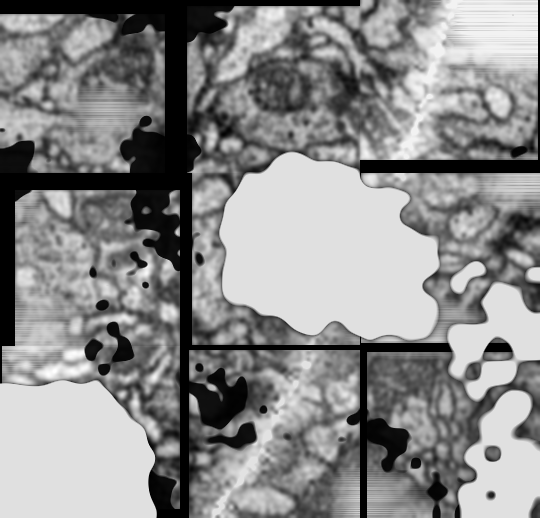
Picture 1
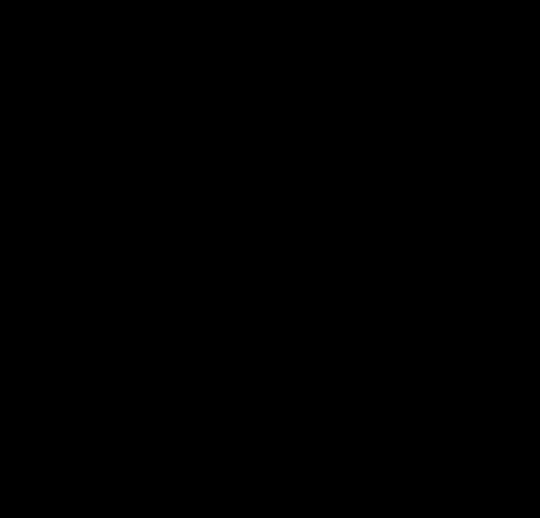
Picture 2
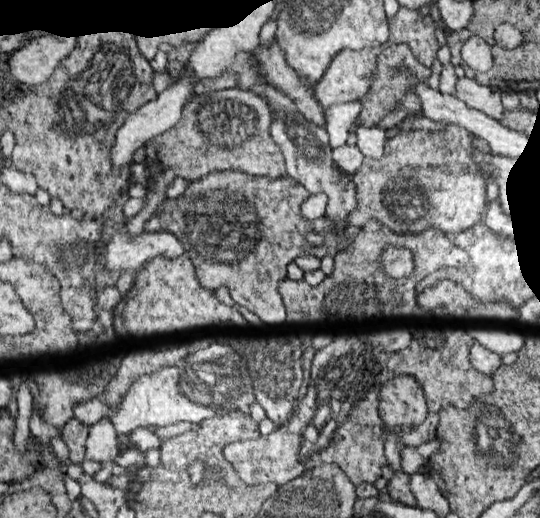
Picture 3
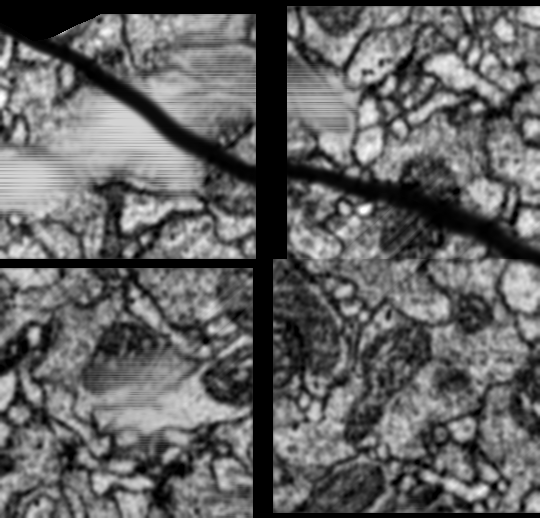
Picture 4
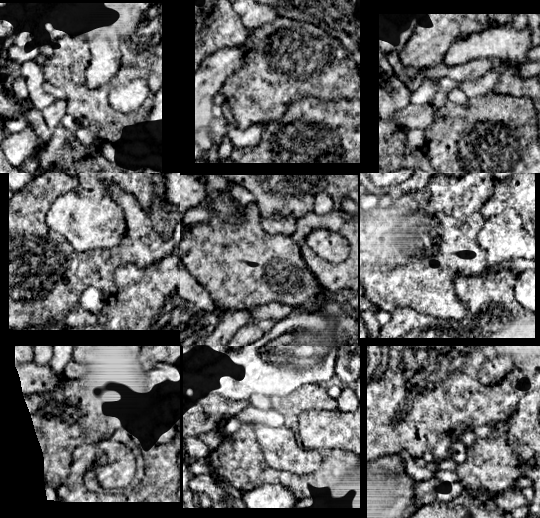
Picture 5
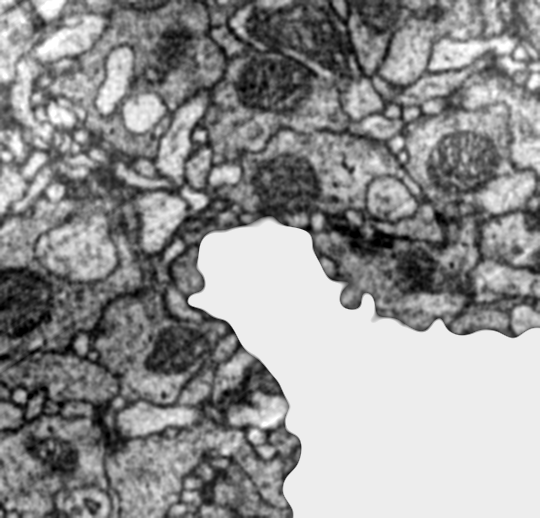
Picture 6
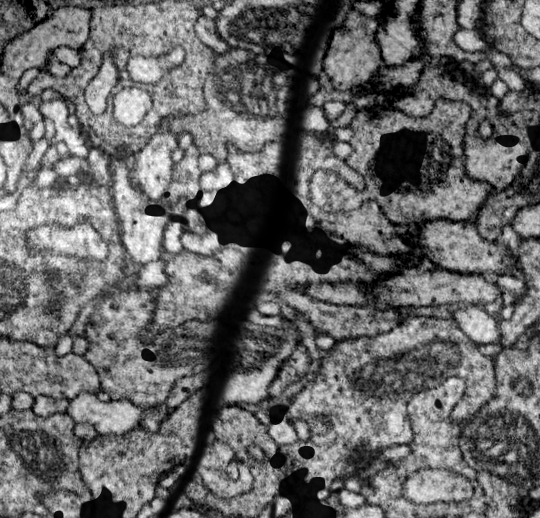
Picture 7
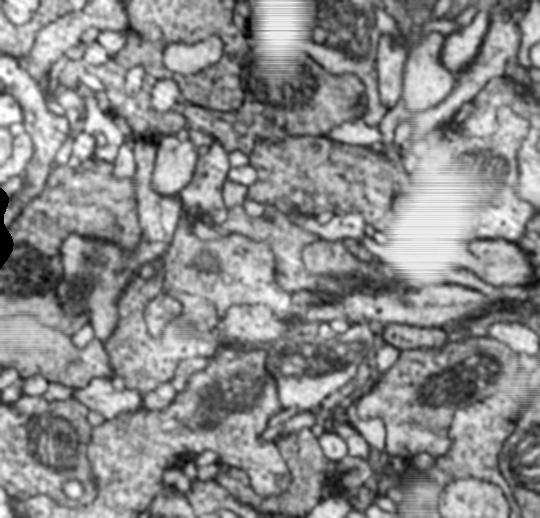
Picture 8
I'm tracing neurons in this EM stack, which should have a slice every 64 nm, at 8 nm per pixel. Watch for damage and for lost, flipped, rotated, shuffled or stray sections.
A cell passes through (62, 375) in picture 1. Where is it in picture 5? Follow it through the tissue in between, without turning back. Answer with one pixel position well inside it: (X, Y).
(75, 370)

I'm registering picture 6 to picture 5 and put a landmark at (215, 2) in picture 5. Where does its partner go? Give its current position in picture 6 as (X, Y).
(199, 34)

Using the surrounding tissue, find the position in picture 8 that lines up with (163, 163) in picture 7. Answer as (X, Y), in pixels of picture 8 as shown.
(194, 153)

